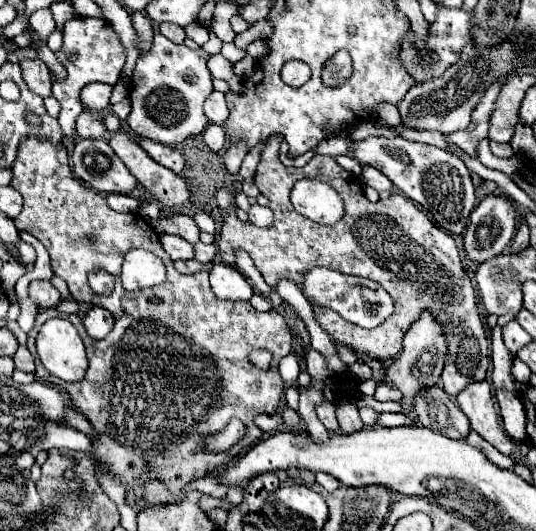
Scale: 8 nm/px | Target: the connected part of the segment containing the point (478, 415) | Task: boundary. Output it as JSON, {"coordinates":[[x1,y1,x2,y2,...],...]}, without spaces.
{"coordinates":[[487,381,471,383,467,385,457,397,455,397,459,409,469,417,471,429,479,433,485,441,489,441,493,447,497,447,503,455,513,453,513,443,507,439,505,431,499,427,491,387]]}

